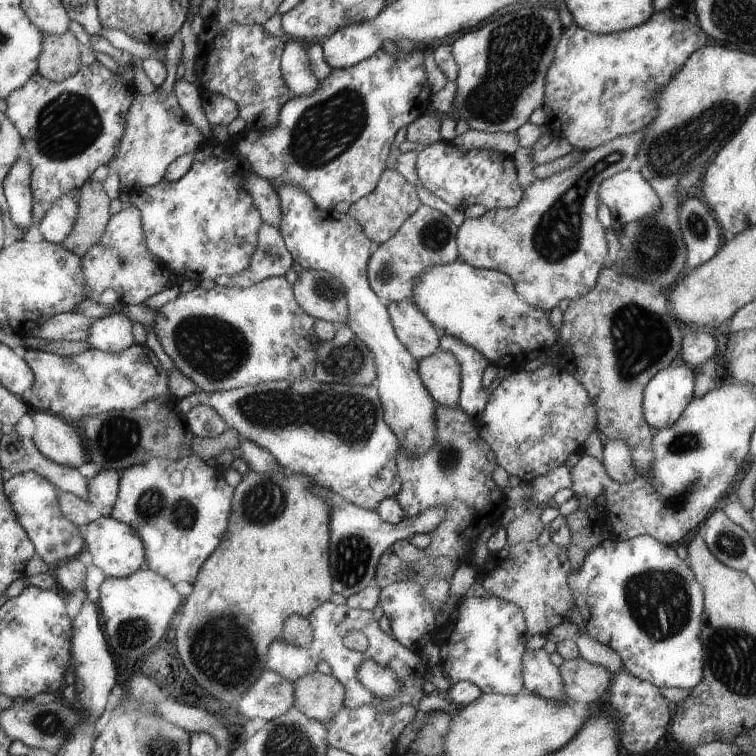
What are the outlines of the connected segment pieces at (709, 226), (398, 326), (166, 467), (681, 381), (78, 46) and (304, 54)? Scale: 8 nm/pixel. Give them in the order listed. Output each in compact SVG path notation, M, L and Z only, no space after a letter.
M686 197L679 222L687 245L688 270L708 262L722 245L720 226L711 208L697 197Z
M394 301L388 310L395 333L417 360L435 353L439 330L414 301Z
M194 454L180 460L156 457L144 464L131 466L120 472L118 497L113 509L111 510L110 516L120 522L128 523L139 533L140 538L143 539L144 546L146 547L146 556L148 561L148 566L146 568L163 575L163 577L167 578L170 582L175 582L176 584L178 584L178 582L186 582L186 584L190 584L190 586L192 586L192 584L195 584L196 579L199 576L200 569L202 569L204 564L206 564L207 558L215 552L223 541L225 531L229 524L228 518L231 513L231 502L234 491L235 488L226 483L226 480L223 477L223 470L218 471L212 469L208 464L206 464L204 459L198 458L198 456Z
M672 363L656 373L643 390L644 418L656 430L670 428L682 416L694 398L694 372L686 364Z
M69 29L61 35L47 35L43 40L43 54L39 58L38 73L59 83L75 75L82 65L82 44Z
M290 38L282 56L284 82L296 97L308 96L319 88L320 80L311 70L307 44Z

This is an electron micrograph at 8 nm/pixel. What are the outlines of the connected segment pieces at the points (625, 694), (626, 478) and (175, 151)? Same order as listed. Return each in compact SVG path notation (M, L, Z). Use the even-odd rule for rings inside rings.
M620 671L614 676L610 694L610 706L621 720L620 742L630 754L647 755L658 740L664 737L668 731L668 724L671 721L672 706L667 701L657 686L648 681L640 680L628 671Z
M623 440L604 441L603 455L606 472L617 483L625 485L636 478L632 450Z
M157 92L151 95L135 93L127 114L126 133L116 156L107 167L111 168L111 173L118 172L122 190L132 192L134 189L151 187L163 180L172 162L182 155L195 153L203 140L201 130L187 120L173 92L166 100L162 100Z

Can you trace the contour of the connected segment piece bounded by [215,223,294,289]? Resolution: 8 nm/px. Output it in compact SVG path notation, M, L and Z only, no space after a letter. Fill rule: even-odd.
M264 223L259 230L259 244L251 258L250 269L235 277L216 277L215 284L247 289L267 278L284 277L292 268L293 261L280 230Z

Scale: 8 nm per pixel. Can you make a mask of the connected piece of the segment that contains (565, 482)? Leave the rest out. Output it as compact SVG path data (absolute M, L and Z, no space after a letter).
M557 466L549 473L534 478L529 484L533 490L531 507L547 506L558 490L568 488L571 484L571 470L567 466Z

